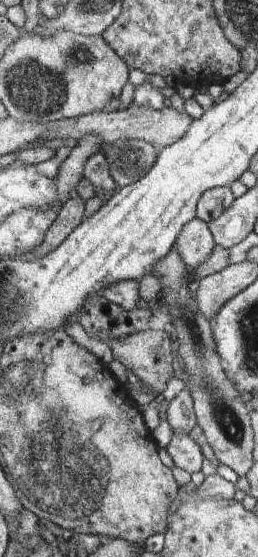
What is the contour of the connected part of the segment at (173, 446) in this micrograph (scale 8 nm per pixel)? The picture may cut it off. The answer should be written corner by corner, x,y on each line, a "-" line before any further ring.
172,429
169,443
165,449
172,459
173,465
179,469
183,469
189,474
200,471
201,461
204,458
201,455
200,446
186,433

